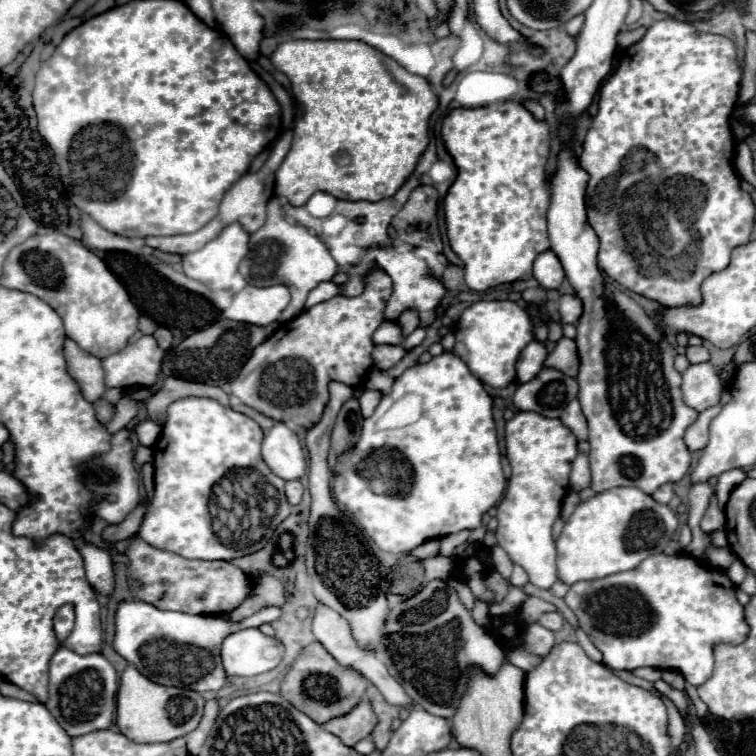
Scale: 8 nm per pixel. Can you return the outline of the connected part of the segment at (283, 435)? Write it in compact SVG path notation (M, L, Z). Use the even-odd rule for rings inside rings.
M278 422L264 434L262 458L268 468L284 480L302 478L306 472L306 458L300 440L284 422Z

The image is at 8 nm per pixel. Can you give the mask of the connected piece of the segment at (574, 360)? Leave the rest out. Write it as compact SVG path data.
M560 338L556 348L548 354L546 366L552 366L568 376L576 376L578 374L578 368L580 368L580 356L578 356L578 350L576 350L576 344L574 340L570 338Z

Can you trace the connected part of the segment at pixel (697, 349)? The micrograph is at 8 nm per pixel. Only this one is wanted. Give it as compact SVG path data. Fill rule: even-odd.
M688 346L686 348L686 358L690 364L698 364L698 362L708 362L710 354L706 346Z

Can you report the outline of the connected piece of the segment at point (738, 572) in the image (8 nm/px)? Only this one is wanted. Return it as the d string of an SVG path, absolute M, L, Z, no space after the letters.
M734 560L732 566L728 568L728 574L730 574L730 578L732 578L736 584L740 584L740 582L744 580L746 572L748 572L748 568L742 564L742 560Z

